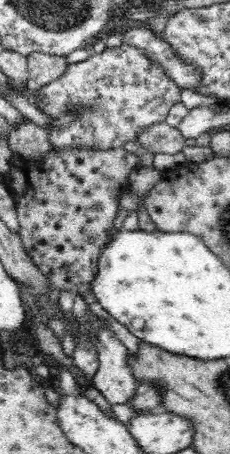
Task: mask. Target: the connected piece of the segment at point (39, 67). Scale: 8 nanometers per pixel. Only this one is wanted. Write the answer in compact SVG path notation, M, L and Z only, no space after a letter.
M34 52L27 59L29 78L38 88L60 78L68 66L66 56L52 56L43 52Z

